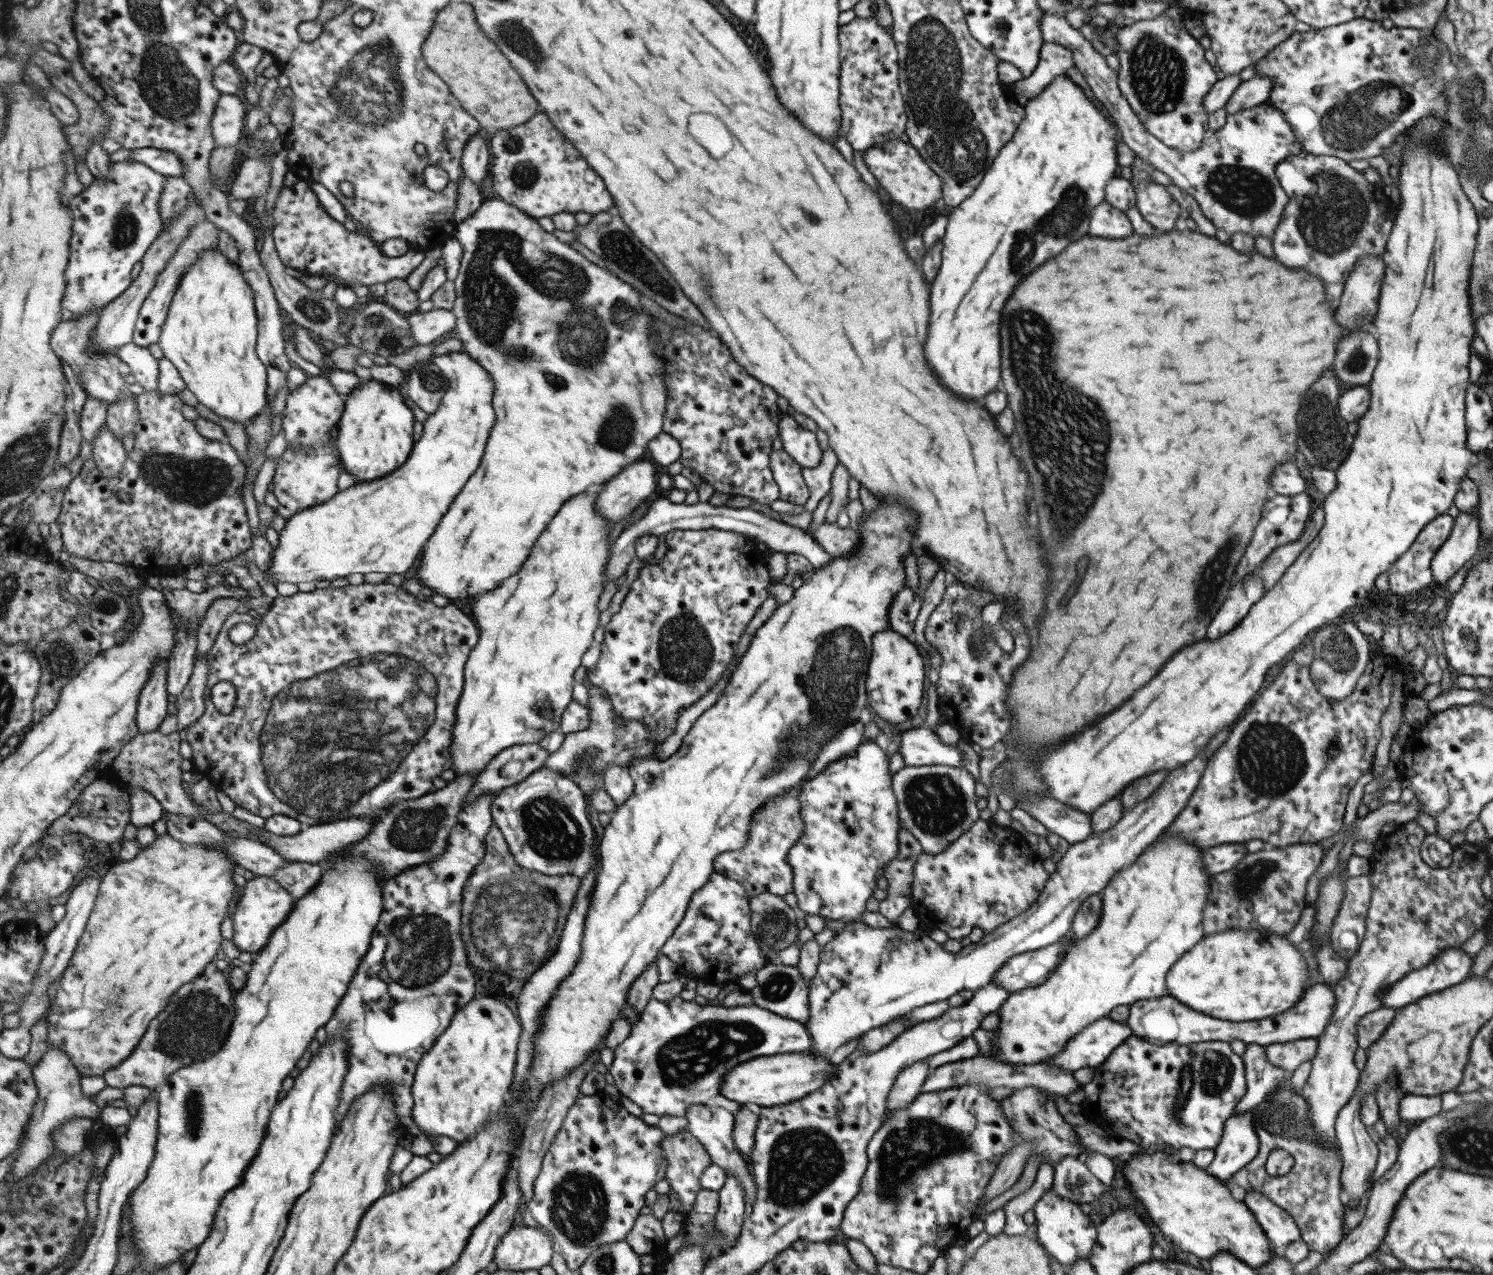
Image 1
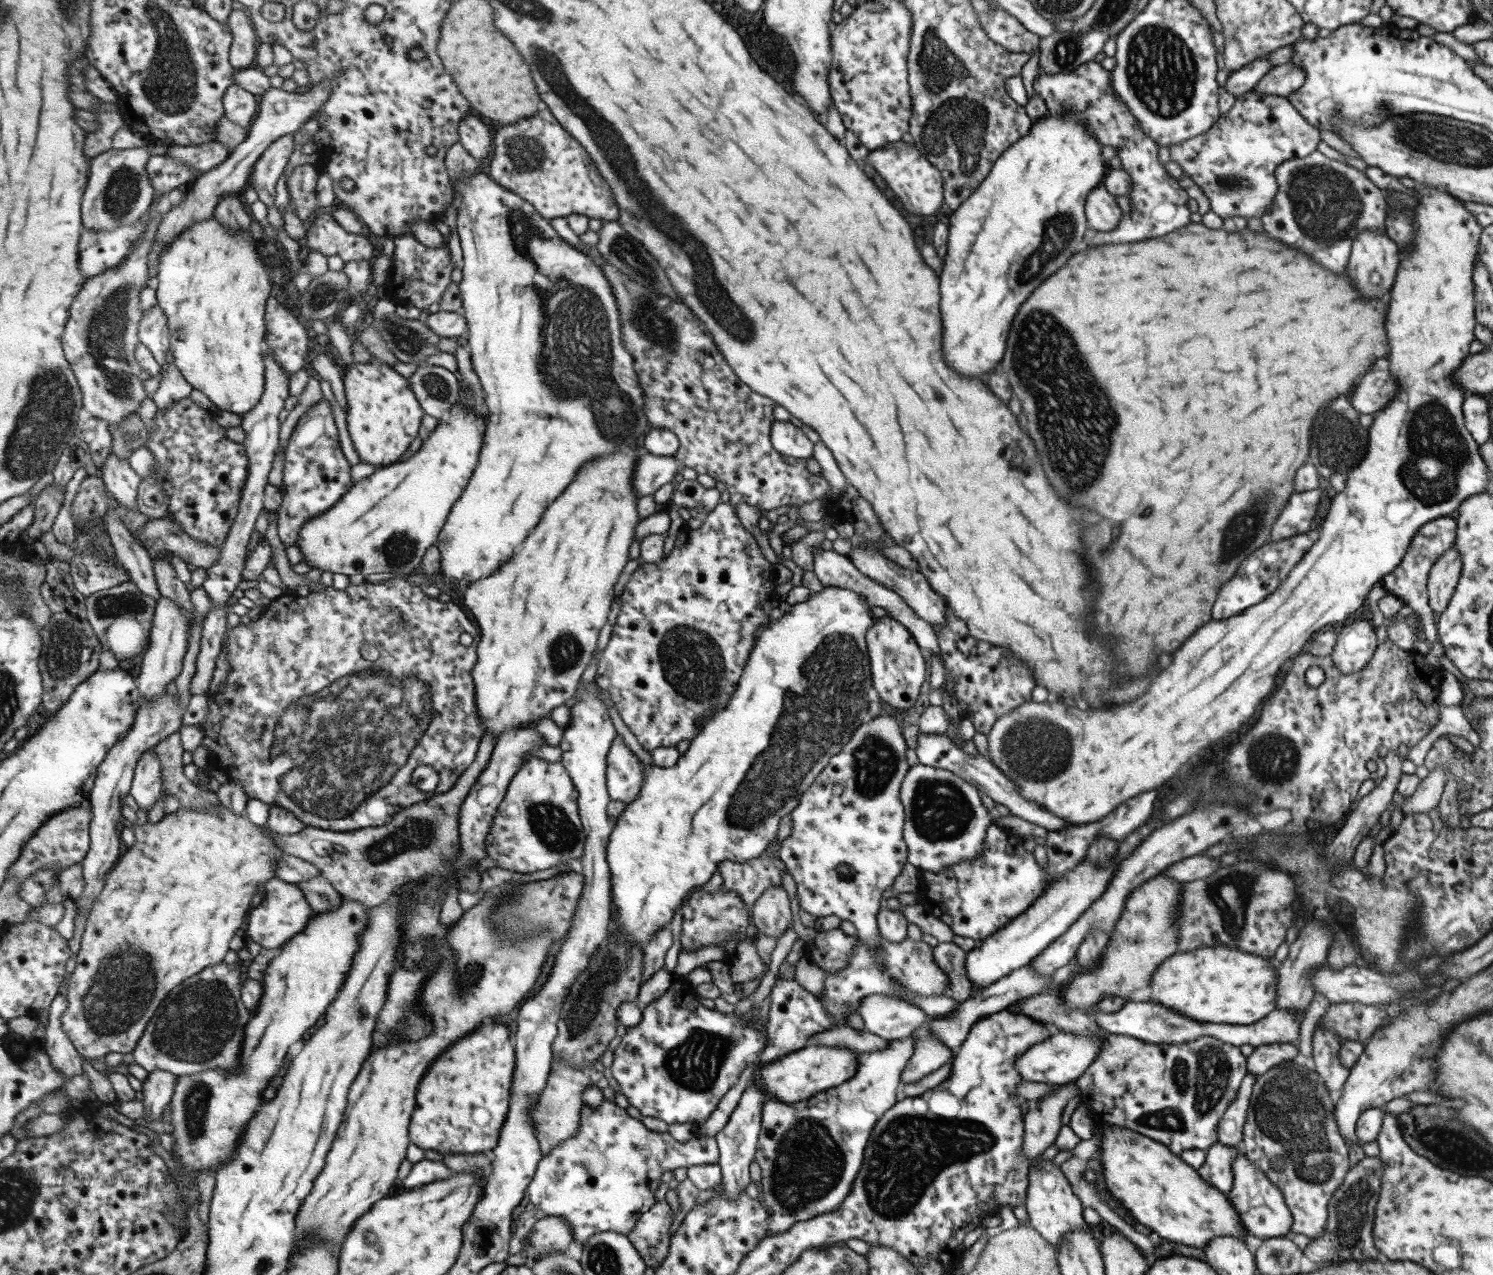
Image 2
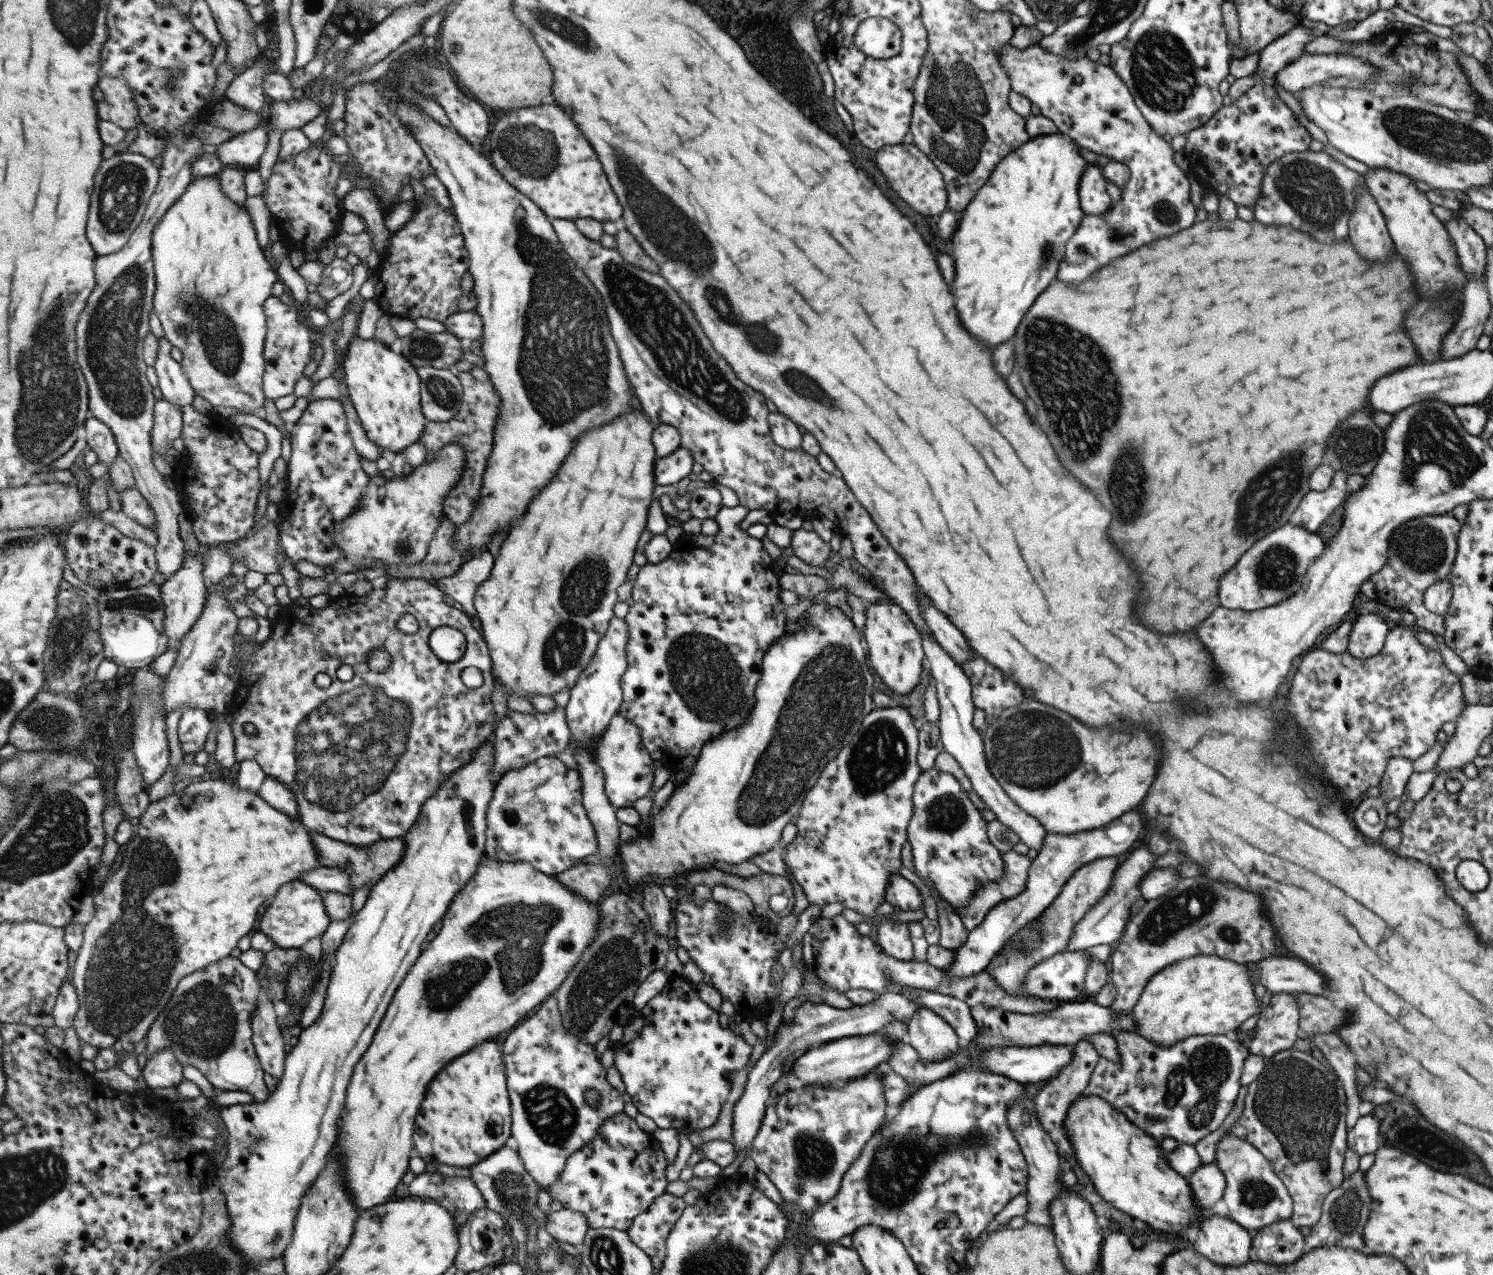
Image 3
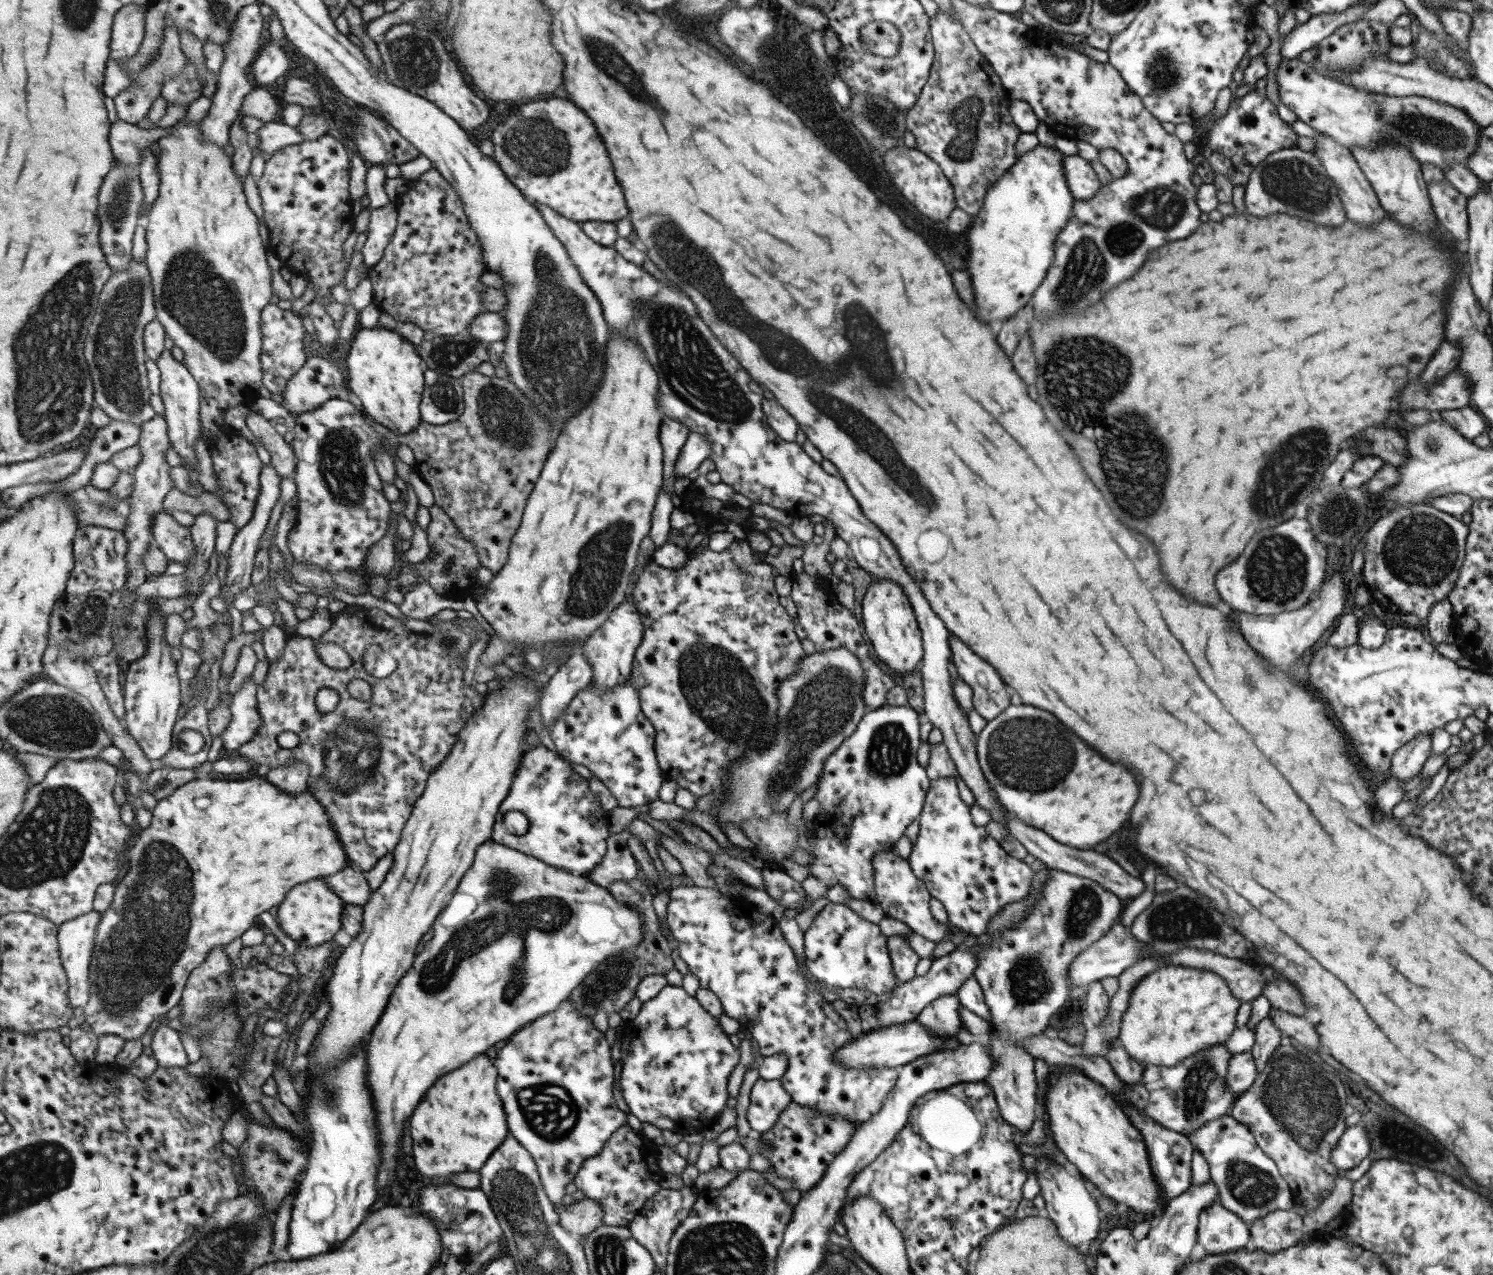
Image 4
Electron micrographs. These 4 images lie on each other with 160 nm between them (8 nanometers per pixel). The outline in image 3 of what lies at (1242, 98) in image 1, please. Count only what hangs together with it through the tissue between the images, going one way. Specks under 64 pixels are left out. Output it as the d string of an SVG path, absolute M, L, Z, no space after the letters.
M1301 53L1291 64L1274 73L1275 82L1294 97L1304 88L1326 78L1349 77L1363 82L1376 70L1370 62L1343 54Z

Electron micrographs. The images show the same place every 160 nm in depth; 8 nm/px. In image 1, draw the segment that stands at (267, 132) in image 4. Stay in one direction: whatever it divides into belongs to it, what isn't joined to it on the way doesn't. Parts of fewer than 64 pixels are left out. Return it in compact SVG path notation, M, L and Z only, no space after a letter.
M152 147L133 149L129 161L143 163L143 165L149 166L149 169L153 169L155 172L164 174L167 177L183 177L184 172L187 172L179 155Z

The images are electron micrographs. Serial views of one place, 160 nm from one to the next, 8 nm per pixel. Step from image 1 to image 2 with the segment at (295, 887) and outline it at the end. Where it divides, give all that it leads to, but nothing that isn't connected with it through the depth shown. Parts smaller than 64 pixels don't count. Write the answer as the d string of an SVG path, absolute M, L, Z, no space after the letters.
M323 876L311 878L309 882L299 882L298 886L304 891L315 912L324 913L340 907L342 903L342 894Z

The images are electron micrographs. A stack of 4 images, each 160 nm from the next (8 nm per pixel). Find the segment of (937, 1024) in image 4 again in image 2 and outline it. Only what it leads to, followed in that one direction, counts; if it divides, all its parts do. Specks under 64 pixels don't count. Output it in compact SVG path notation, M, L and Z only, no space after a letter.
M930 1019L924 1020L911 1034L914 1038L913 1054L905 1063L900 1074L900 1083L913 1083L931 1074L954 1056L942 1042L939 1042L928 1030Z

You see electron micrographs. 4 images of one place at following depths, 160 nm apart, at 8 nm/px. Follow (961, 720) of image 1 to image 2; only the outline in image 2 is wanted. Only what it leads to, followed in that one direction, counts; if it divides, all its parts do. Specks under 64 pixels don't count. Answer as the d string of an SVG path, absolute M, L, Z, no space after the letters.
M949 608L945 610L945 626L932 626L940 657L945 667L946 680L952 680L953 694L961 708L961 720L971 721L975 733L987 735L998 718L1016 706L1029 702L1033 678L1021 660L1013 660L999 647L972 638L961 619Z

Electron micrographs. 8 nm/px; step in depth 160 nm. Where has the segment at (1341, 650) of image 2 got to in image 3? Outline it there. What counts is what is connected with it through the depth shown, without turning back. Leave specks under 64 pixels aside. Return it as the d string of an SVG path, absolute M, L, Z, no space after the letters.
M1359 612L1351 626L1346 652L1355 658L1369 658L1381 651L1392 620L1376 613Z

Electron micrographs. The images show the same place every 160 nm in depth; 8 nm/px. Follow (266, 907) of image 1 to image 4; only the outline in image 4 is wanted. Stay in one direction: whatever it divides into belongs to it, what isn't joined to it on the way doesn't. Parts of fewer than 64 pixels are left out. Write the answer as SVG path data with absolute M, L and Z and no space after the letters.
M319 878L297 885L288 892L288 896L278 906L277 923L282 931L299 946L321 946L323 943L333 941L335 934L343 929L343 913L346 904L347 902L327 886L324 878Z

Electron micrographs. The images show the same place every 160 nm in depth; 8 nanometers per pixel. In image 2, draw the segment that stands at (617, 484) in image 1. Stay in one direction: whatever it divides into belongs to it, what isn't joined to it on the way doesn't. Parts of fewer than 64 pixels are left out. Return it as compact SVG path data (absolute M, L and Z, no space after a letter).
M642 452L636 458L632 472L632 489L636 497L649 496L663 484L673 483L673 477L680 469L681 465L673 456L653 456Z

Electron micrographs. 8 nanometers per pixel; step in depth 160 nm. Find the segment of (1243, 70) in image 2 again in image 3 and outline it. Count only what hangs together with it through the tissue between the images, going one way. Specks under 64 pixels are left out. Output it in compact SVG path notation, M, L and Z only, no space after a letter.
M1301 24L1273 39L1273 42L1267 43L1258 51L1257 66L1251 77L1269 81L1274 73L1301 56L1305 52L1303 46L1312 39L1314 38L1309 37L1306 28Z

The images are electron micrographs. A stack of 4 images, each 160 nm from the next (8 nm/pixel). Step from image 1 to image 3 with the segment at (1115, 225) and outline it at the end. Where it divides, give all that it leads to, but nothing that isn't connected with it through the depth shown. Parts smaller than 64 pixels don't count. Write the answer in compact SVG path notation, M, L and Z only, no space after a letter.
M1089 164L1085 167L1077 185L1079 206L1084 214L1103 214L1112 205L1105 184L1098 165Z

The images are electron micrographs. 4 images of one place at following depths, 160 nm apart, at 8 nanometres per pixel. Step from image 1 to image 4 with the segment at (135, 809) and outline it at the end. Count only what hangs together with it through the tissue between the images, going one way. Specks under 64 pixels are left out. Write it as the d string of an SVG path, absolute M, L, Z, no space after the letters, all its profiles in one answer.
M151 596L151 598L153 598L151 615L145 623L149 649L143 658L125 665L124 697L127 709L125 725L139 747L145 751L147 758L157 763L161 758L167 757L173 749L176 722L183 714L183 710L179 668L171 656L169 642L165 640L165 612L161 611L161 607L155 603L155 598L159 596Z

